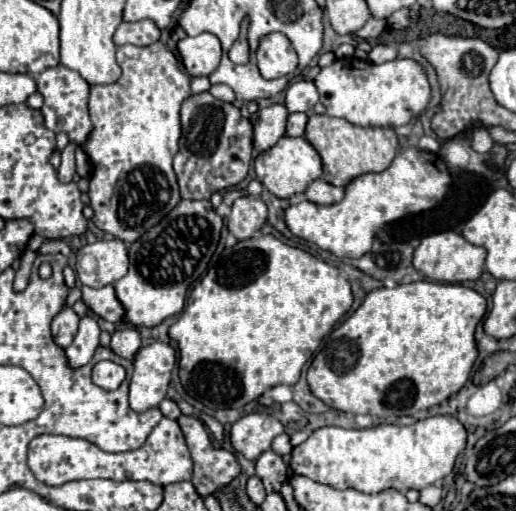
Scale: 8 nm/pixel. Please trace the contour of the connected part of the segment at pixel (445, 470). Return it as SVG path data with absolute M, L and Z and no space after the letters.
M432 416L412 426L378 424L364 430L326 426L314 430L306 442L292 450L290 468L294 474L336 490L354 488L364 494L378 494L392 488L406 494L410 488L422 490L450 476L464 446L466 428L454 416Z

